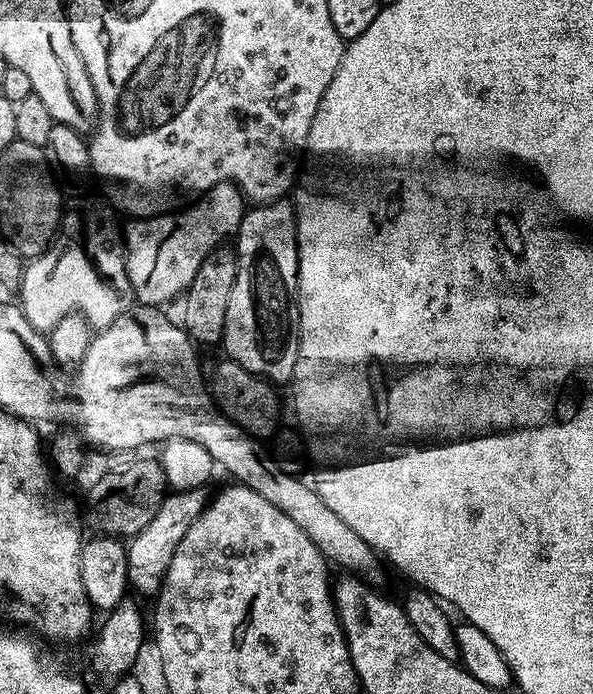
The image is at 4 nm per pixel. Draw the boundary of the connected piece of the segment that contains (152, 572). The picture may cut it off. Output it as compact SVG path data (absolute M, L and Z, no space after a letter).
M191 488L185 492L169 491L164 497L162 506L158 506L158 514L150 518L150 523L127 541L128 550L128 583L137 588L144 596L155 597L164 582L164 575L170 566L170 558L174 558L174 550L178 550L178 542L186 538L186 530L208 507L209 493L204 488Z

